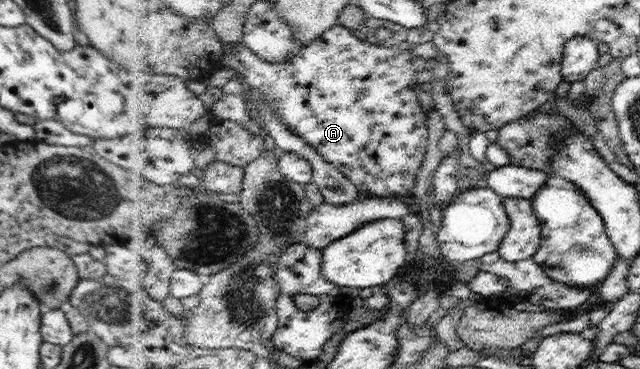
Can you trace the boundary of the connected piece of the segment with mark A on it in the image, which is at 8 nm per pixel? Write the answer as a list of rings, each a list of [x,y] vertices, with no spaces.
[[[338,24],[296,52],[288,63],[268,62],[239,42],[224,45],[221,65],[236,70],[250,88],[259,90],[263,98],[273,102],[278,115],[282,116],[281,121],[348,175],[365,196],[401,197],[414,192],[416,178],[428,152],[427,117],[416,93],[419,84],[414,61],[417,56],[412,46],[414,44],[408,41],[391,47],[379,46],[369,38],[358,38],[353,29]]]

